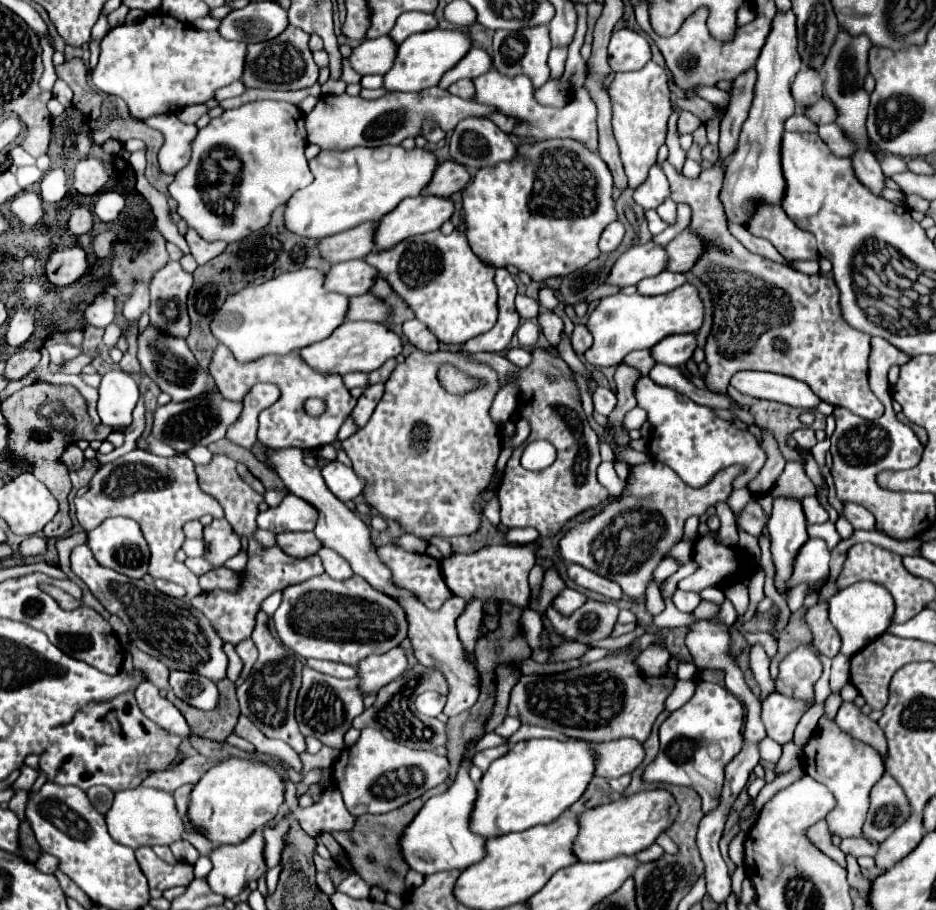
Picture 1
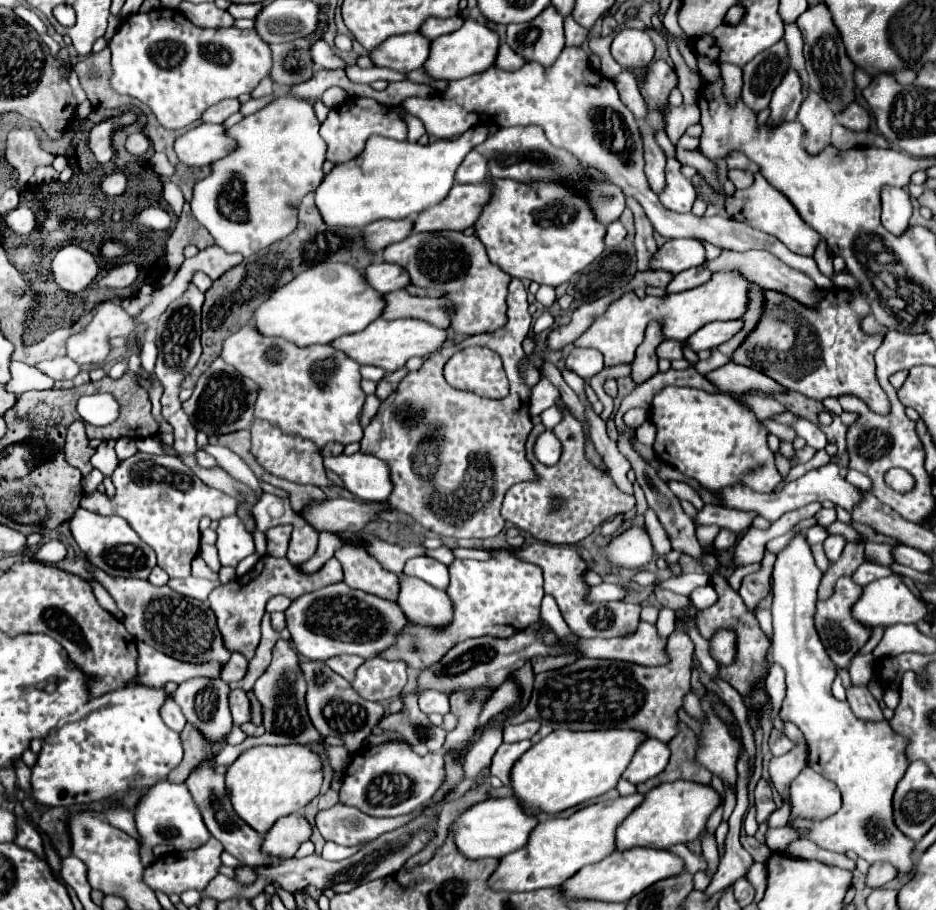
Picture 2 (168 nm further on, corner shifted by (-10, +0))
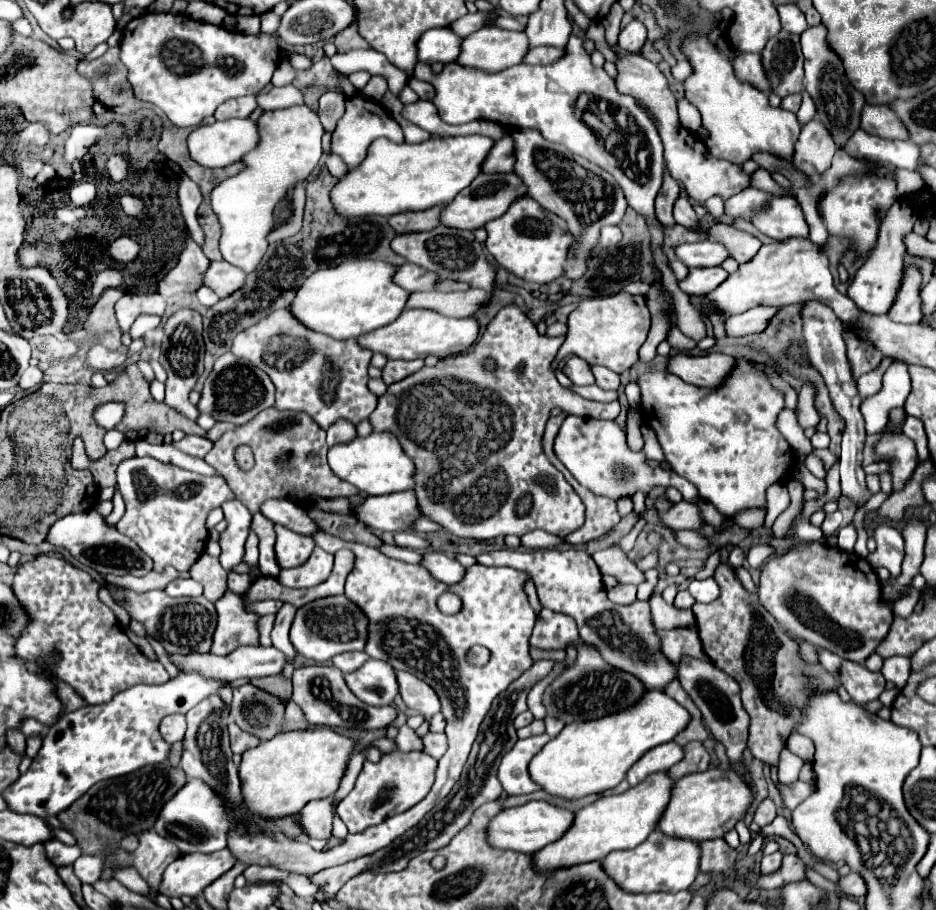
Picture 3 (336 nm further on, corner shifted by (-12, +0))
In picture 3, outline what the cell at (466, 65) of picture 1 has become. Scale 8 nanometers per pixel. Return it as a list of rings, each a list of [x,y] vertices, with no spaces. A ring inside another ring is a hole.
[[[538,46],[538,48],[530,48],[522,62],[524,64],[550,64],[550,62],[556,62],[562,54],[564,54],[564,50],[560,50],[560,48]]]

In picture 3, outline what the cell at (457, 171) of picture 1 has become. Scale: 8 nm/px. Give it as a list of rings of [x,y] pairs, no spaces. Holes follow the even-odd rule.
[[[500,138],[492,150],[488,152],[488,156],[482,162],[482,172],[484,174],[506,174],[512,172],[512,138]]]

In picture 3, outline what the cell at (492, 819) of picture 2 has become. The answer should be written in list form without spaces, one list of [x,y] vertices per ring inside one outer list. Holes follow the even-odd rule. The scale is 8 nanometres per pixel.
[[[528,802],[524,806],[502,808],[494,818],[490,818],[486,828],[486,840],[492,848],[498,848],[498,850],[532,854],[544,848],[546,844],[558,840],[568,830],[568,824],[572,824],[572,816],[574,816],[572,812],[552,806],[548,802]]]

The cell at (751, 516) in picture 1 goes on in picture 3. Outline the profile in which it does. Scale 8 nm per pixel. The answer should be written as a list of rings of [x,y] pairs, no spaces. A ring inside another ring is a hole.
[[[686,500],[674,504],[674,508],[670,508],[668,512],[662,512],[660,520],[672,530],[698,530],[700,526],[704,526],[700,508]]]

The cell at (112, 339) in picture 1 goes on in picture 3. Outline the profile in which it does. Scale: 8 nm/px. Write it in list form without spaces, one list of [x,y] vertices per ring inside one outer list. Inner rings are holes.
[[[218,260],[210,262],[208,270],[202,274],[202,284],[212,288],[218,294],[218,298],[224,298],[228,296],[228,292],[236,292],[236,288],[244,284],[244,276],[244,270],[228,264],[226,260]]]

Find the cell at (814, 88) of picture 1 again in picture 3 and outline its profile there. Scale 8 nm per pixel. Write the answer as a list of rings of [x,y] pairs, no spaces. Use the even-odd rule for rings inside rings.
[[[812,118],[802,126],[800,138],[796,142],[794,166],[808,176],[820,176],[830,168],[830,160],[838,150],[832,134],[822,124],[822,120]]]

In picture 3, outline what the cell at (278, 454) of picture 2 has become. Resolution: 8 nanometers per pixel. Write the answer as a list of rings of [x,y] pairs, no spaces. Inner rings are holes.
[[[266,408],[242,428],[226,432],[224,444],[214,444],[204,460],[226,476],[226,482],[228,486],[232,486],[236,498],[252,514],[256,514],[260,504],[268,498],[288,498],[290,502],[308,508],[308,496],[312,494],[318,494],[322,498],[354,496],[358,490],[332,472],[326,460],[326,452],[326,432],[314,420],[310,420],[310,416],[304,416],[302,412],[280,412],[276,408]],[[240,444],[248,444],[256,458],[254,468],[248,472],[238,466],[234,456]],[[282,456],[286,456],[286,460],[282,460]]]

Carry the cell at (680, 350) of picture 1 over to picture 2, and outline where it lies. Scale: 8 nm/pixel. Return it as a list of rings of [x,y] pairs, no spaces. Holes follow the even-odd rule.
[[[732,320],[732,322],[710,322],[696,334],[688,338],[688,346],[698,352],[698,350],[708,350],[716,348],[722,342],[728,342],[732,336],[736,336],[742,330],[744,322],[742,320]]]

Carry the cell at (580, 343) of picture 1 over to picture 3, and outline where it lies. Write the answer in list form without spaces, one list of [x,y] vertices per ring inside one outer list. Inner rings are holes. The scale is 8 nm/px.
[[[576,356],[568,358],[564,364],[564,374],[576,384],[576,386],[584,386],[584,384],[594,384],[594,376],[592,376],[592,368],[586,360],[580,360]]]

